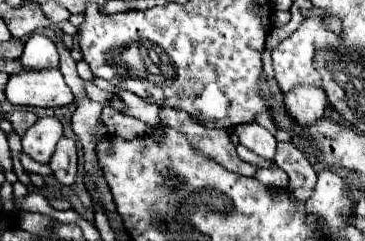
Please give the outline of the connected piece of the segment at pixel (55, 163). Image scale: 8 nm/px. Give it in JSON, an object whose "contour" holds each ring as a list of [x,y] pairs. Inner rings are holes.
{"contour":[[[62,136],[54,156],[50,158],[50,168],[54,170],[54,176],[60,184],[74,184],[76,180],[76,164],[78,164],[78,156],[76,156],[76,144],[72,138]]]}

